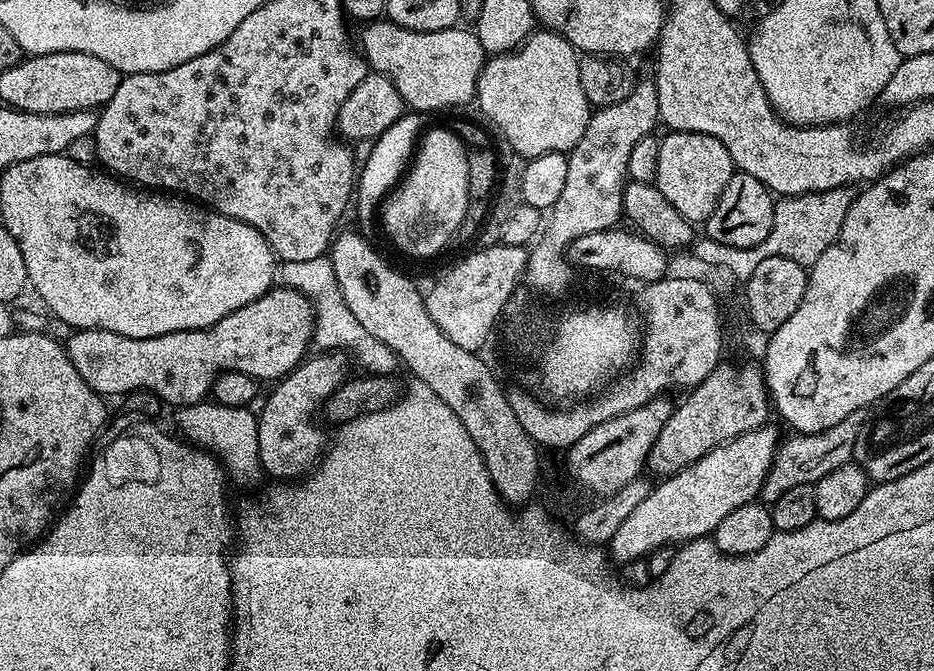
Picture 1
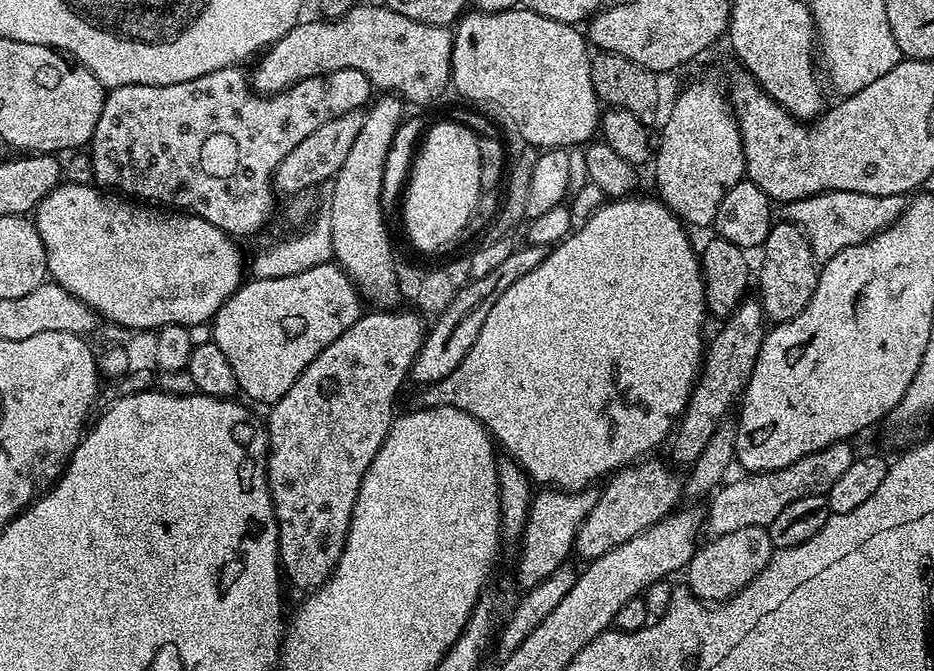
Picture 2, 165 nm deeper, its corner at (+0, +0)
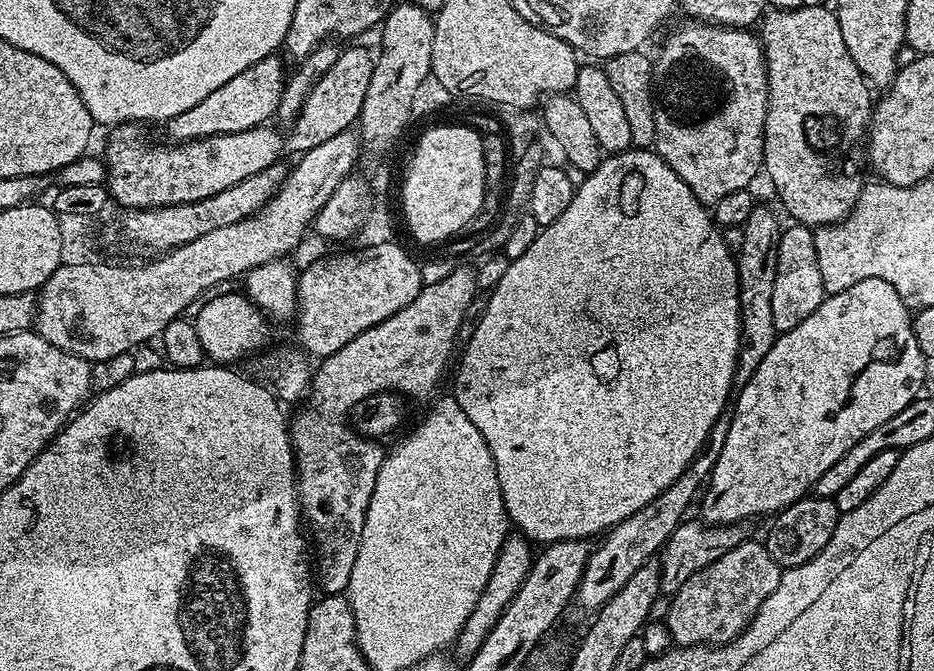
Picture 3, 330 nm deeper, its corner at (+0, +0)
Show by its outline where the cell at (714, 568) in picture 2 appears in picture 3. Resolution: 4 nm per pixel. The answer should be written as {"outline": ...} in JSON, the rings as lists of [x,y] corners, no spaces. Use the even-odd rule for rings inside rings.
{"outline":[[[759,539],[743,540],[734,550],[726,550],[722,558],[710,562],[698,574],[690,574],[677,592],[671,593],[669,616],[666,619],[673,645],[689,648],[695,644],[728,644],[746,630],[758,614],[762,602],[778,590],[781,569],[770,558]]]}

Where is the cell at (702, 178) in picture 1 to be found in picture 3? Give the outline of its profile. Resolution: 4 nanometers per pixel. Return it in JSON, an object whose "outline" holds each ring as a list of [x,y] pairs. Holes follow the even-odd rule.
{"outline":[[[723,26],[701,27],[700,40],[697,44],[679,44],[672,40],[664,48],[664,57],[657,59],[654,64],[654,72],[657,77],[664,76],[664,81],[658,84],[658,104],[656,109],[656,142],[654,151],[694,190],[694,198],[698,198],[706,206],[711,206],[718,202],[718,198],[730,194],[734,190],[742,190],[751,185],[751,180],[761,175],[764,162],[764,127],[766,126],[766,110],[768,109],[768,67],[764,65],[764,48],[760,44],[759,35],[755,31],[742,28],[725,28]]]}

